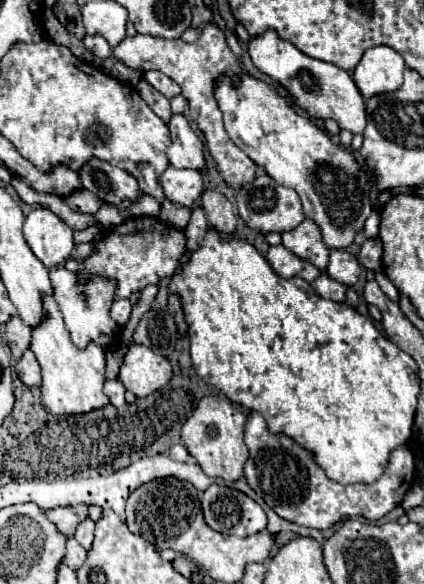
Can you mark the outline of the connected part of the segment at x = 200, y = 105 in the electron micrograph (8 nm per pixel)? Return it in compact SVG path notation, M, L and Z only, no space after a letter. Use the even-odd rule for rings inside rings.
M209 22L203 26L201 36L197 42L183 42L183 40L165 40L165 38L153 38L153 36L143 36L137 34L133 38L125 38L117 48L113 48L113 56L119 58L123 64L129 68L139 68L139 70L159 70L167 74L171 80L175 80L181 86L181 94L187 96L189 110L193 120L197 122L199 130L205 134L207 150L215 162L217 172L221 178L231 186L231 188L241 188L255 178L257 164L233 144L233 140L227 136L221 120L221 110L215 102L215 84L221 76L231 76L231 74L241 74L241 66L237 68L237 58L231 52L223 30L215 24Z

